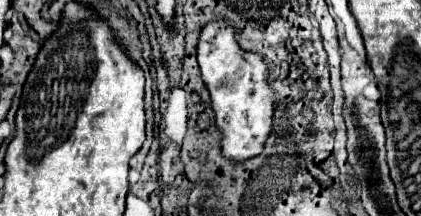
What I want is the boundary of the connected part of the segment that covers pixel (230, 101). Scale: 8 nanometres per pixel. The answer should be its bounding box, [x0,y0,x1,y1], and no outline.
[198,20,274,162]

